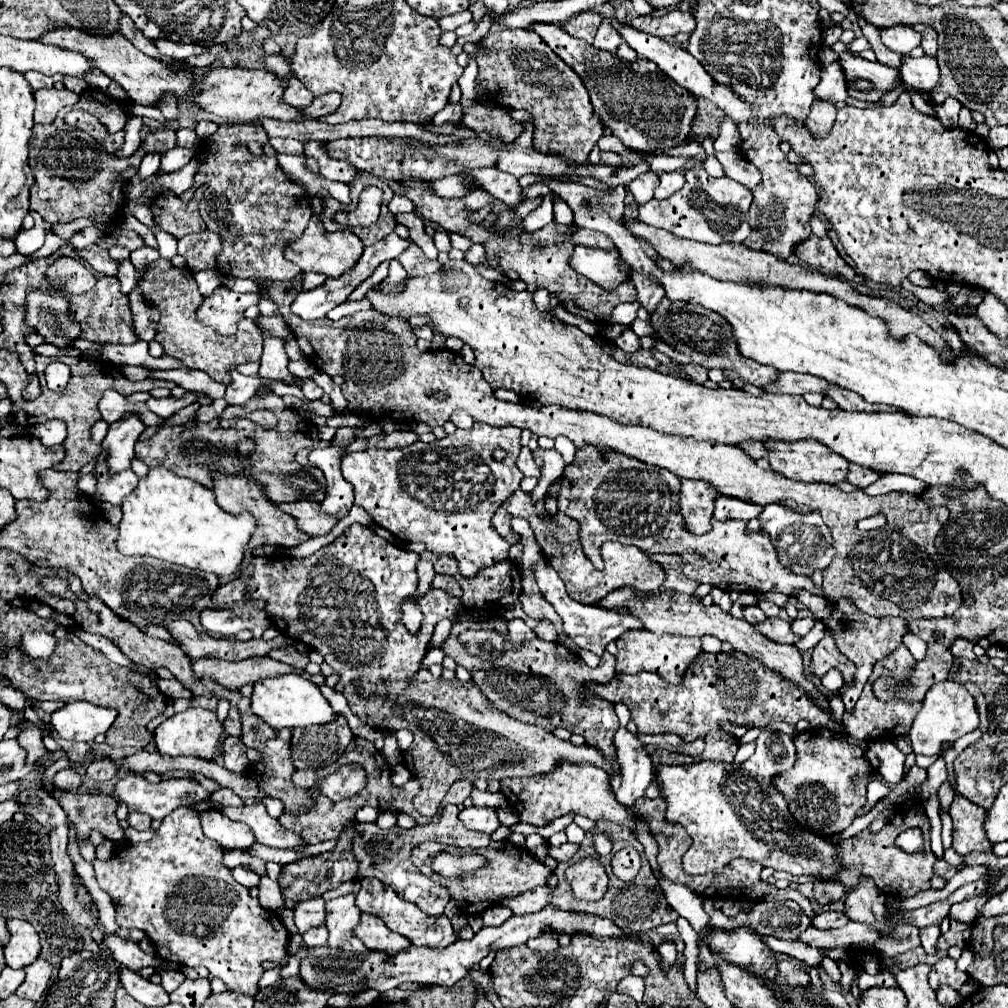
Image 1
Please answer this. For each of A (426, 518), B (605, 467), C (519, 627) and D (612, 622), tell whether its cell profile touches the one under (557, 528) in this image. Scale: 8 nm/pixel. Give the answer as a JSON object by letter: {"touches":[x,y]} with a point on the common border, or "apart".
{"A":{"touches":[508,496]},"B":{"touches":[601,545]},"C":"apart","D":{"touches":[565,585]}}

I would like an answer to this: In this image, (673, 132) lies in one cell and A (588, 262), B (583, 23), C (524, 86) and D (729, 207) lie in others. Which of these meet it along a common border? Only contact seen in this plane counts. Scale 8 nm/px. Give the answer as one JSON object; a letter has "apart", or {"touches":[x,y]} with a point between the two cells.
{"A":"apart","B":{"touches":[574,36]},"C":{"touches":[574,71]},"D":"apart"}

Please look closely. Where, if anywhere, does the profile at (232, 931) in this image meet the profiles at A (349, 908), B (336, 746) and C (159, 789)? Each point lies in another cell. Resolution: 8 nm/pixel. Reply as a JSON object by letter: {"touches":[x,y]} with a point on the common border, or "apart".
{"A":"apart","B":"apart","C":{"touches":[176,808]}}

